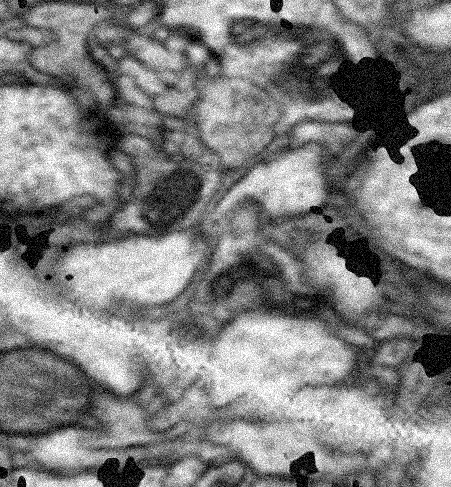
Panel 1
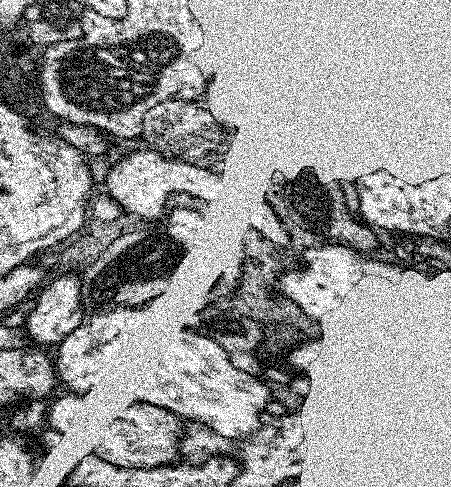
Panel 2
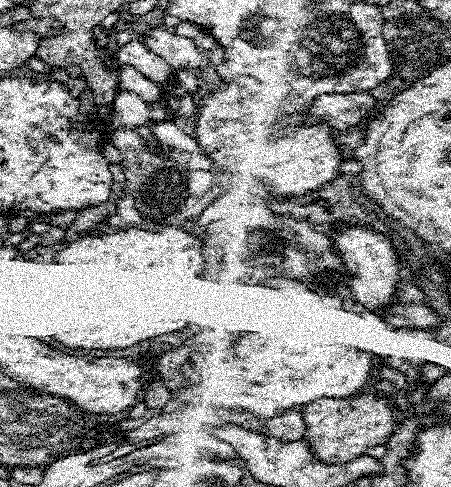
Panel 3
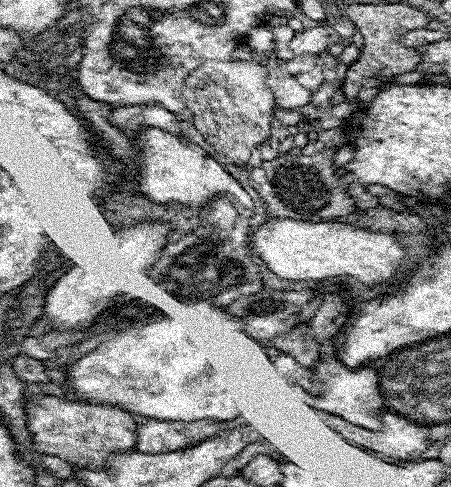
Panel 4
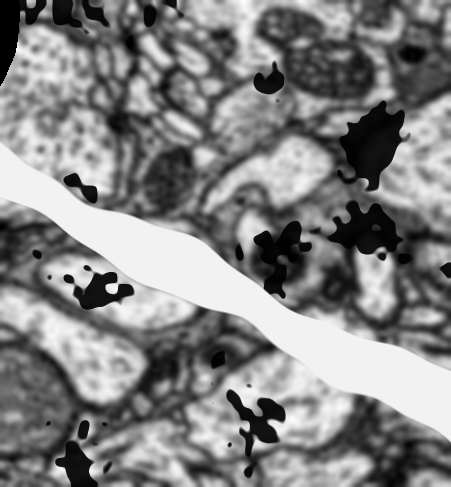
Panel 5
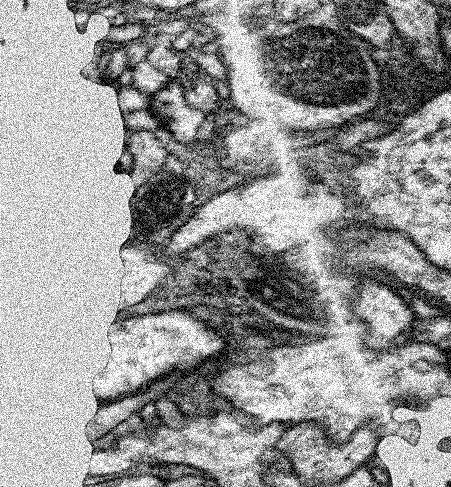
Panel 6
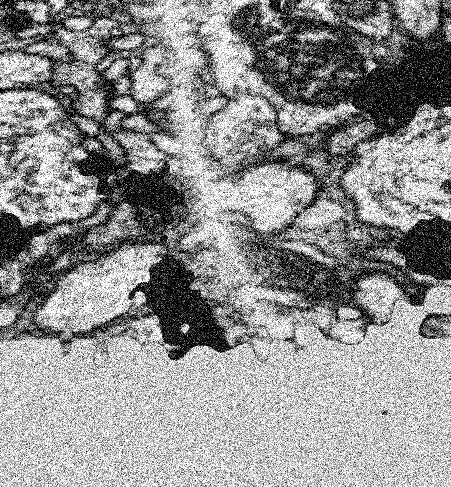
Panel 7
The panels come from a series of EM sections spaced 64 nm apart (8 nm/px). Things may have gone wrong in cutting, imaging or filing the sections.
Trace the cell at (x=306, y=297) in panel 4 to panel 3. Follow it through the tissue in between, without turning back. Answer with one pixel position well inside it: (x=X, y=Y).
(x=255, y=245)

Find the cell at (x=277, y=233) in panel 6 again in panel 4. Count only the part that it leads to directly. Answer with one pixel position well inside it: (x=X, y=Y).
(x=175, y=168)

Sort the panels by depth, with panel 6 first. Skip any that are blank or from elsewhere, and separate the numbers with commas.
6, 7, 2, 5, 3, 1, 4

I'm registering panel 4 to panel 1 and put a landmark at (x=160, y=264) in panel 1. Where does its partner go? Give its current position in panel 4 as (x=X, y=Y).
(x=300, y=248)

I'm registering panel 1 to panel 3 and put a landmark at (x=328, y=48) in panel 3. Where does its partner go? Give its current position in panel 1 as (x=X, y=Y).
(x=318, y=75)

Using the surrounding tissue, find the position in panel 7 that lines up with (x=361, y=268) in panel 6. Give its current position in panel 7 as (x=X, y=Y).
(x=364, y=265)

